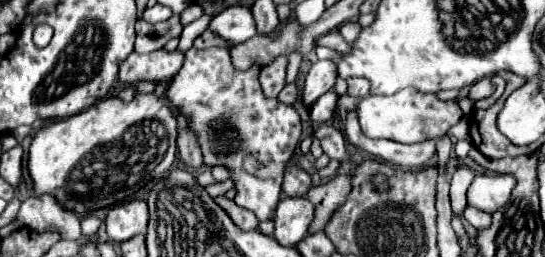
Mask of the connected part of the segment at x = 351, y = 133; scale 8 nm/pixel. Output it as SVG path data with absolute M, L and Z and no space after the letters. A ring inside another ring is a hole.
M349 112L349 116L347 116L345 136L359 150L363 150L363 152L387 162L387 164L393 164L393 166L421 168L435 154L435 142L423 142L423 144L407 146L407 144L393 142L393 140L371 140L371 138L363 136L355 112Z

